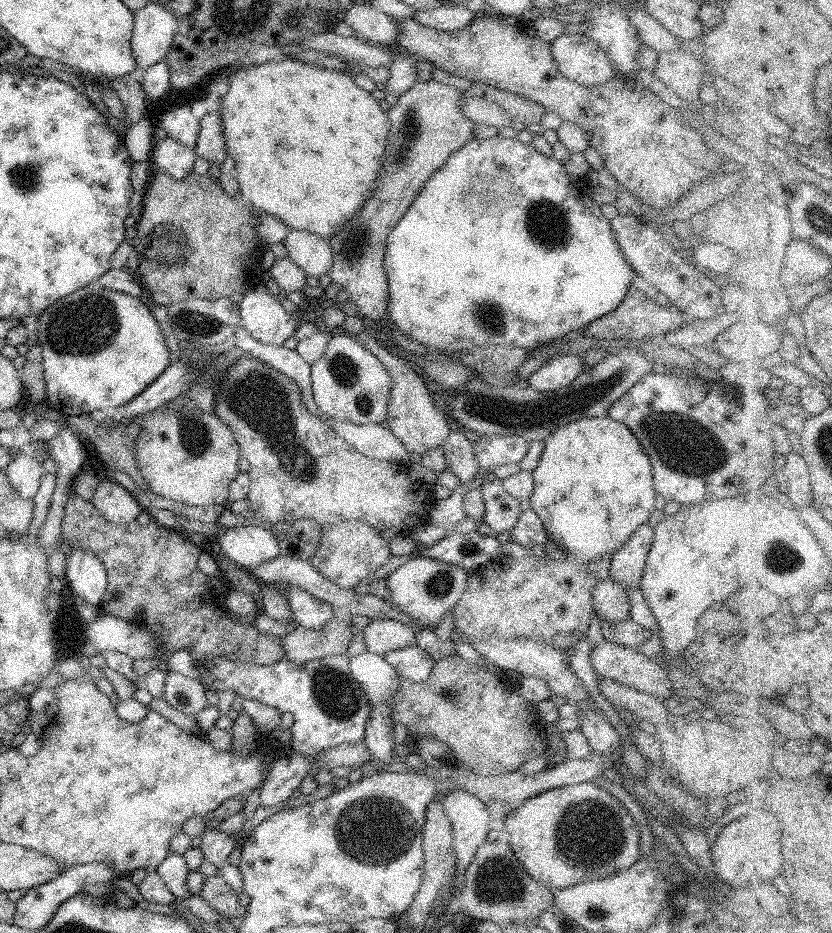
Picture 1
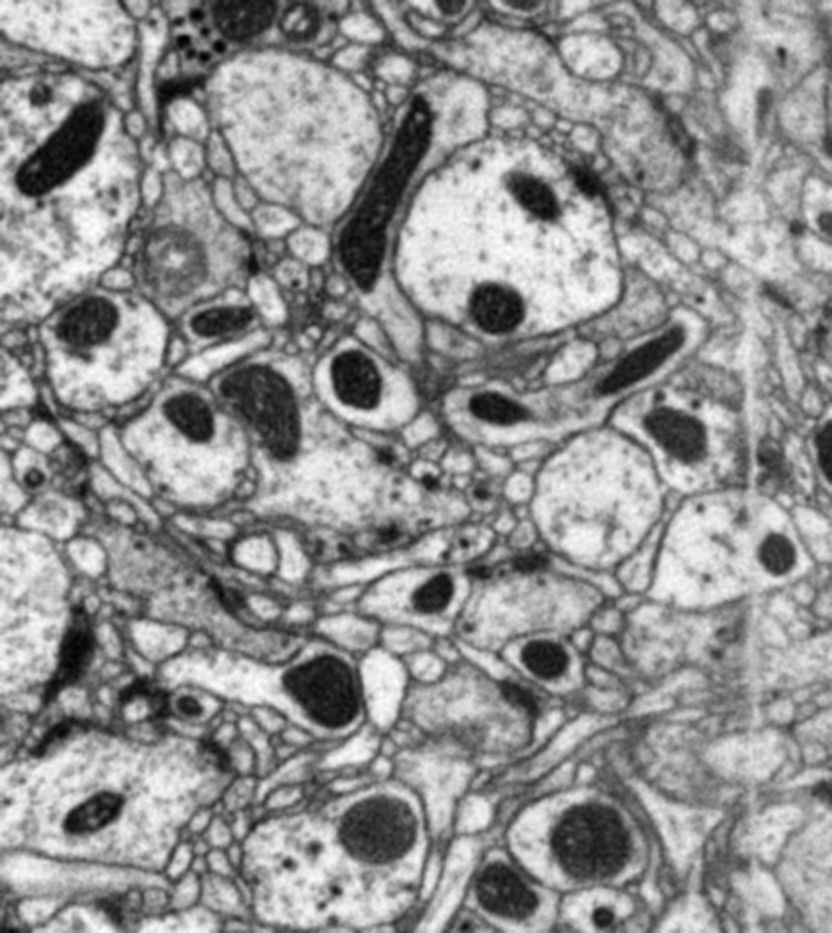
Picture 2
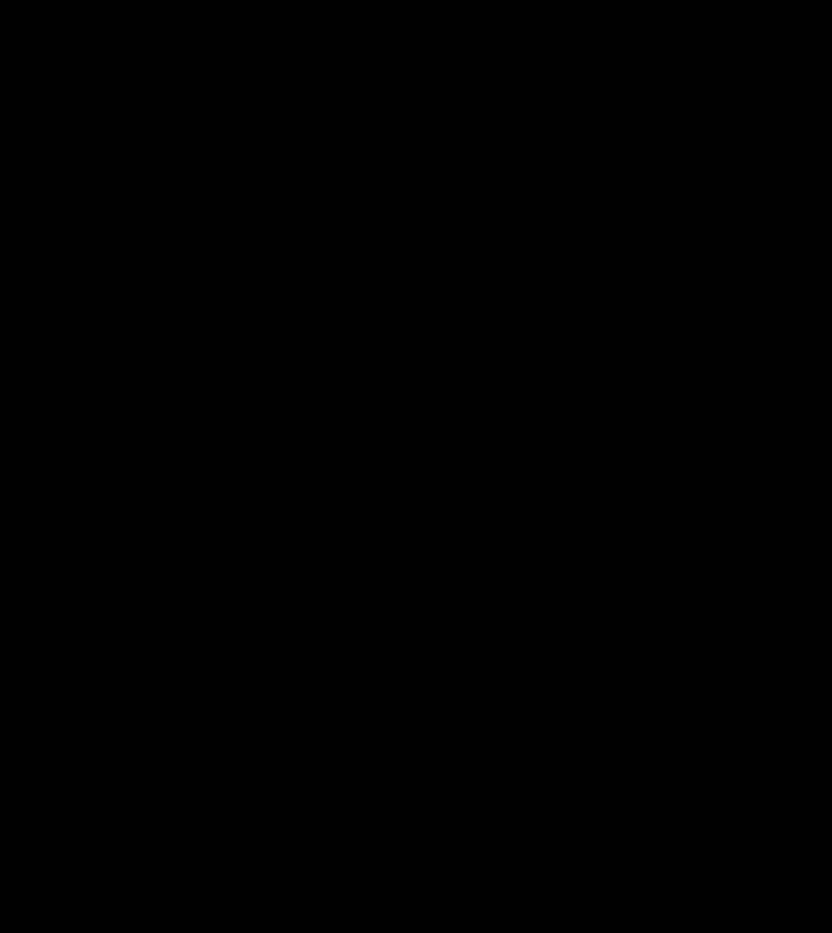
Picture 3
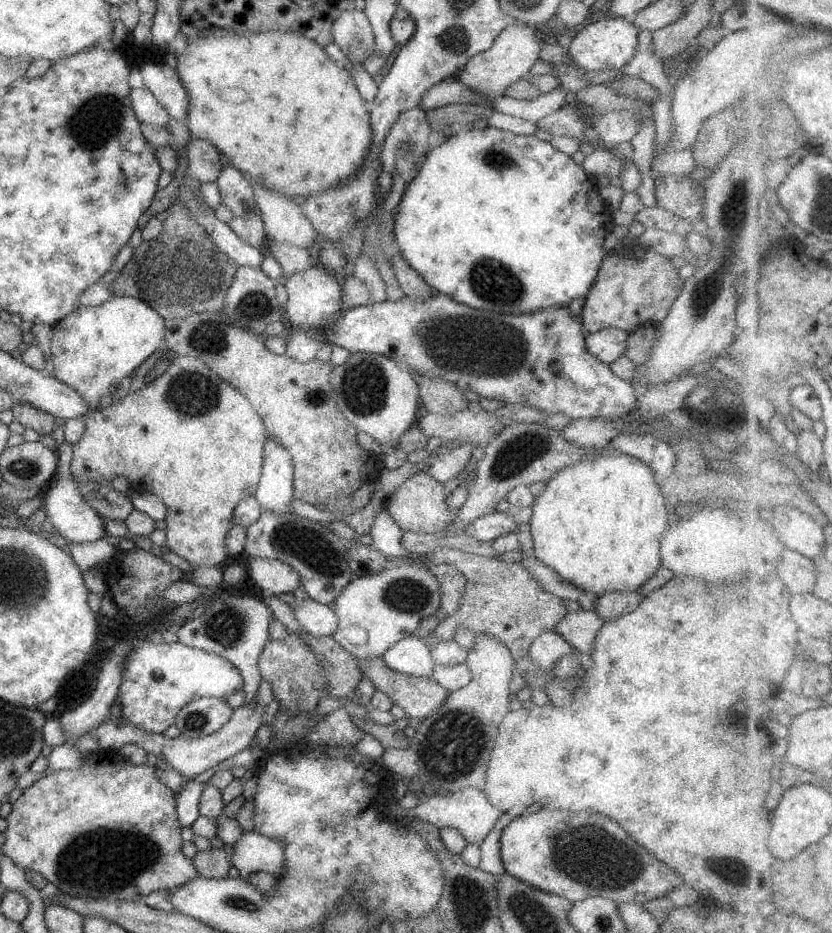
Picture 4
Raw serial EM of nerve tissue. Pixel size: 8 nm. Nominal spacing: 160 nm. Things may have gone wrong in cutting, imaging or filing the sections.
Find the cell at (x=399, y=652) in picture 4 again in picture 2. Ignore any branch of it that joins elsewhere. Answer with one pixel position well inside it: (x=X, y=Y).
(x=383, y=678)

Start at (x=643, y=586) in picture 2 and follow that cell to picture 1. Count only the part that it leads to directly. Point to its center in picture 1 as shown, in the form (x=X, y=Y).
(x=627, y=565)

